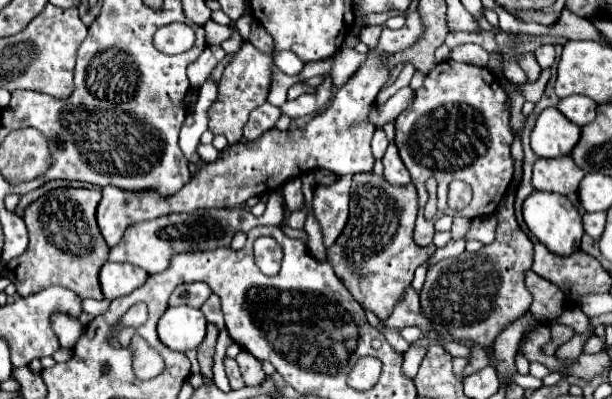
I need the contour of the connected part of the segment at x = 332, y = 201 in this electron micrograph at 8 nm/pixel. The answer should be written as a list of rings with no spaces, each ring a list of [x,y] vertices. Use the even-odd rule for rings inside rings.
[[[340,177],[336,185],[316,187],[314,201],[314,217],[322,229],[324,247],[330,247],[338,233],[342,233],[348,217],[348,201],[350,201],[350,181],[352,177]]]

